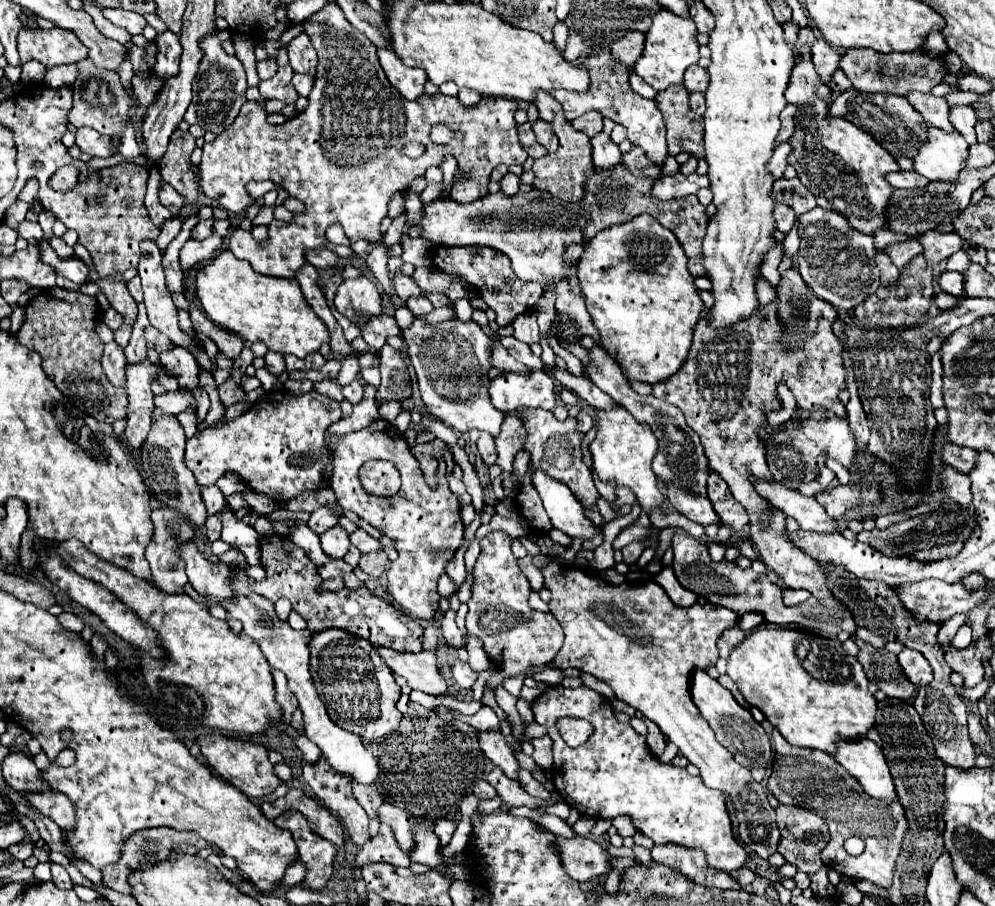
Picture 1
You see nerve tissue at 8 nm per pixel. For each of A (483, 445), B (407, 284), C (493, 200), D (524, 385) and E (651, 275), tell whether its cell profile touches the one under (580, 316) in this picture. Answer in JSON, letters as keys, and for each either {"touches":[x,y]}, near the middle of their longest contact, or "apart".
{"A":"apart","B":"apart","C":{"touches":[571,290]},"D":"apart","E":{"touches":[591,318]}}

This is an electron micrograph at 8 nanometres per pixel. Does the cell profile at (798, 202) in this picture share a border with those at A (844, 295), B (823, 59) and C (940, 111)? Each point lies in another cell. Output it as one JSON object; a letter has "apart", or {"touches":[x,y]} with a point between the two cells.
{"A":{"touches":[806,211]},"B":"apart","C":"apart"}

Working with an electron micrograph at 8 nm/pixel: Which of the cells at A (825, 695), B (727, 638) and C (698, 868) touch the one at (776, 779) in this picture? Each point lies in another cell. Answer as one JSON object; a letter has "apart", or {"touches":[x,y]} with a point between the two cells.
{"A":{"touches":[801,746]},"B":"apart","C":"apart"}

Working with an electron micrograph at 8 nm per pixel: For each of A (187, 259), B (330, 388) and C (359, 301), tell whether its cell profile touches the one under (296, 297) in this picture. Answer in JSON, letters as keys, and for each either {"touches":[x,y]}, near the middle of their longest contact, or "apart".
{"A":{"touches":[212,259]},"B":"apart","C":"apart"}

